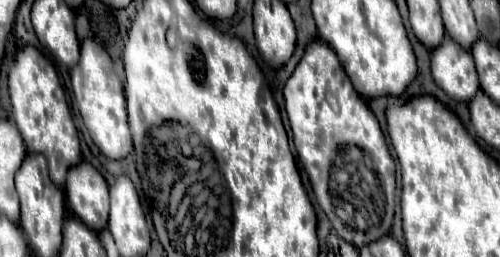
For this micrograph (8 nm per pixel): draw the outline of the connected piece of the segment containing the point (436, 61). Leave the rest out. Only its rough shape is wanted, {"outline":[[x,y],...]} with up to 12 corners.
{"outline":[[449,36],[431,54],[431,74],[453,100],[479,90],[471,52]]}

